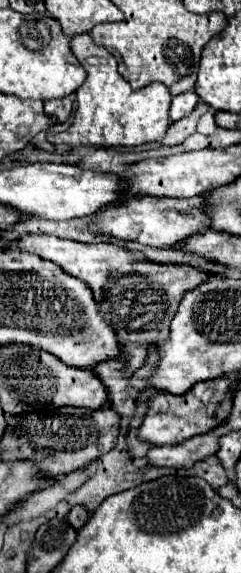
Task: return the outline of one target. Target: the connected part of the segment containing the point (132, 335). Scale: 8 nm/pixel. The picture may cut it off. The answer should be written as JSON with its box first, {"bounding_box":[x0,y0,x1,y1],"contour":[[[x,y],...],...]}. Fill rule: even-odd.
{"bounding_box":[18,234,206,374],"contour":[[[28,234],[18,240],[18,248],[32,252],[40,258],[52,260],[66,274],[86,282],[96,296],[100,314],[112,330],[116,332],[120,344],[122,370],[132,374],[138,370],[146,358],[146,352],[152,344],[164,342],[170,332],[170,320],[176,314],[176,308],[184,292],[196,288],[204,282],[206,272],[190,266],[164,266],[146,260],[140,252],[130,252],[114,244],[82,244],[76,240],[62,240],[58,236]]]}

